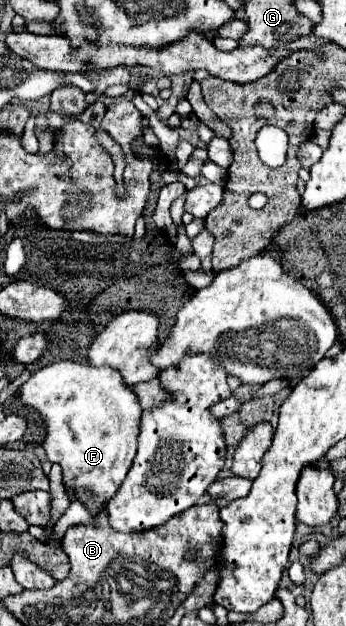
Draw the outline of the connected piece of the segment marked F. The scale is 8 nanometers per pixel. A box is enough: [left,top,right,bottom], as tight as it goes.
[17,361,143,513]

